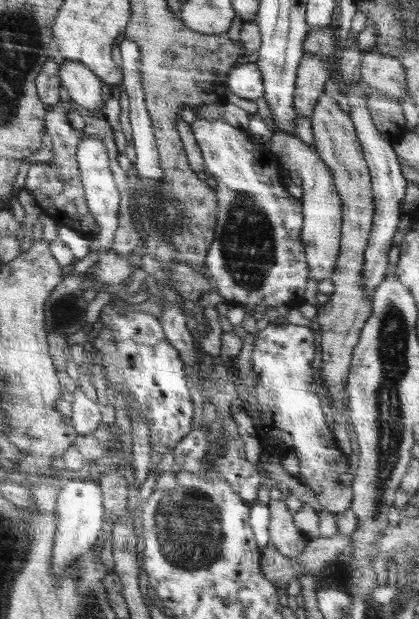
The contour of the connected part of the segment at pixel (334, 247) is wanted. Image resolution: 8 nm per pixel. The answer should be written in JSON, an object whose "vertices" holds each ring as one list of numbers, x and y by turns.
{"vertices":[[275,133,270,143,270,150,277,159,280,159,281,167,292,174,299,175,297,181,303,188,302,202,305,203,305,243,309,243,309,267,313,267,313,277,316,283,322,279,332,277,340,257,340,239,341,239,341,226,342,220,342,201,335,189,333,176,330,169,325,165,325,162,320,158,318,151,309,148,297,136,289,135,287,133]]}

